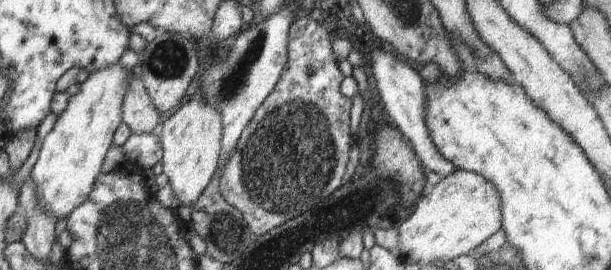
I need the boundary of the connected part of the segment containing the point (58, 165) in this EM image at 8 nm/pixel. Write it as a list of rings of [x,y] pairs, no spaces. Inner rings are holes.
[[[115,62],[90,73],[44,137],[30,176],[40,206],[49,210],[56,221],[67,217],[88,198],[95,178],[102,171],[106,153],[113,146],[114,133],[122,122],[123,98],[135,72],[137,69],[128,70]]]

